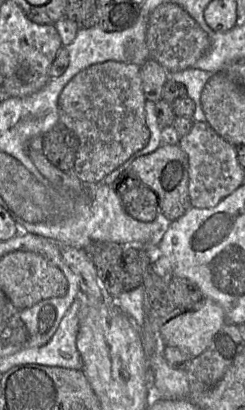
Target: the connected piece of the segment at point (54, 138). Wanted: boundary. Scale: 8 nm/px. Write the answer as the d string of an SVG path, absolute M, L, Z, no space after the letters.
M57 123L42 135L42 152L47 160L64 172L74 172L79 139L63 123Z

